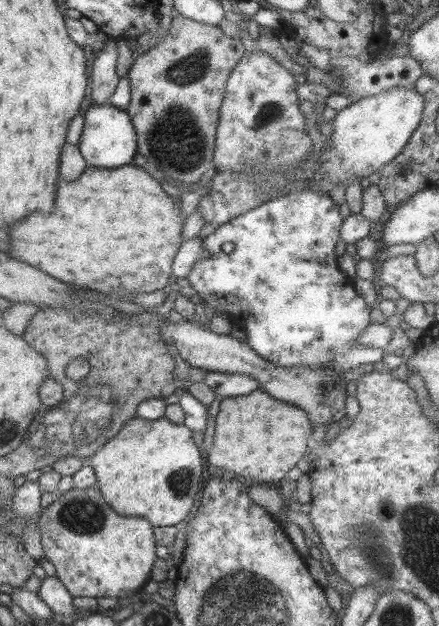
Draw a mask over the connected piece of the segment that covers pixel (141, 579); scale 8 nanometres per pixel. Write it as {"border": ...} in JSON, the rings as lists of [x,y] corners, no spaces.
{"border":[[[72,487],[68,491],[56,493],[54,501],[39,514],[39,536],[43,558],[48,560],[56,570],[55,578],[64,588],[75,596],[88,598],[128,597],[134,594],[136,588],[146,585],[151,580],[151,570],[155,555],[155,541],[152,528],[146,520],[136,517],[122,517],[116,515],[106,506],[94,488]]]}

